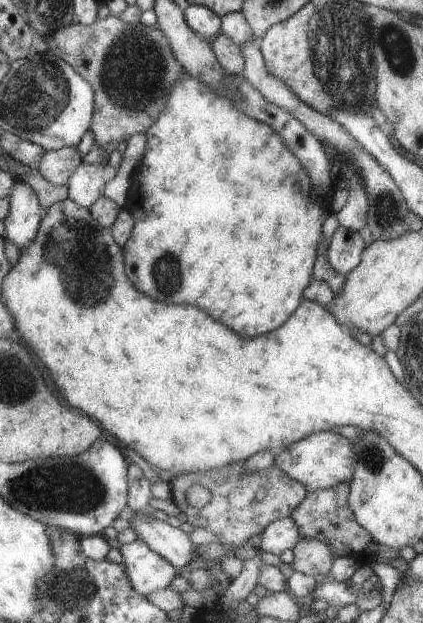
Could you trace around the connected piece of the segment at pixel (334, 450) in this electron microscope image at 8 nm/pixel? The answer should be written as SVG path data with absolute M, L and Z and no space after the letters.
M329 430L308 435L304 440L296 441L292 446L278 451L275 463L288 476L303 483L309 490L315 491L351 481L356 475L356 457L352 441Z

